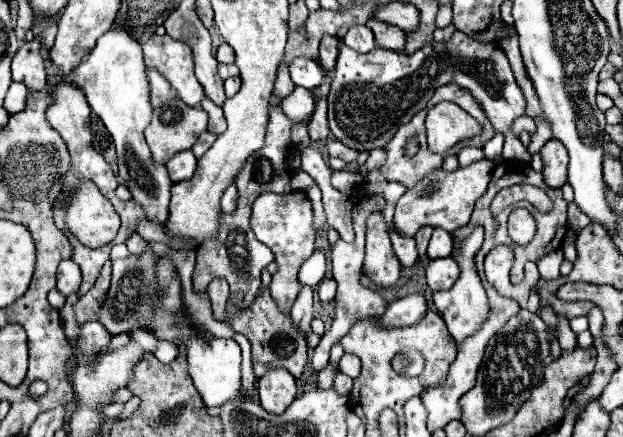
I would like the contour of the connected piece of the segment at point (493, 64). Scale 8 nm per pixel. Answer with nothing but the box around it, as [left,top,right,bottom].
[327,30,531,162]

